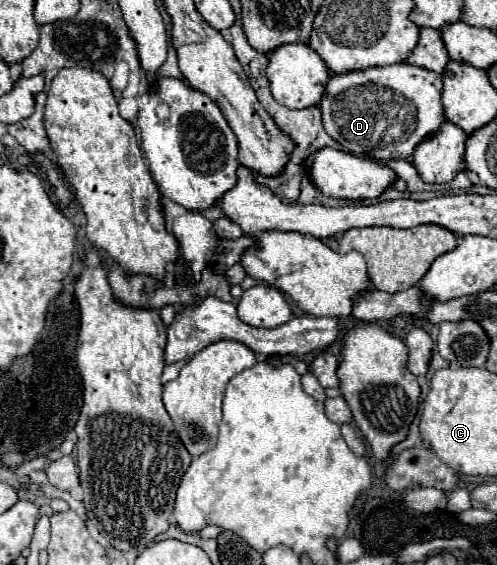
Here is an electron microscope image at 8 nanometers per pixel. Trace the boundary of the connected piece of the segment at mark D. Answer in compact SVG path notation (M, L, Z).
M399 62L333 74L319 102L323 126L347 152L371 160L409 158L419 140L437 132L445 122L441 104L443 82L437 72Z

